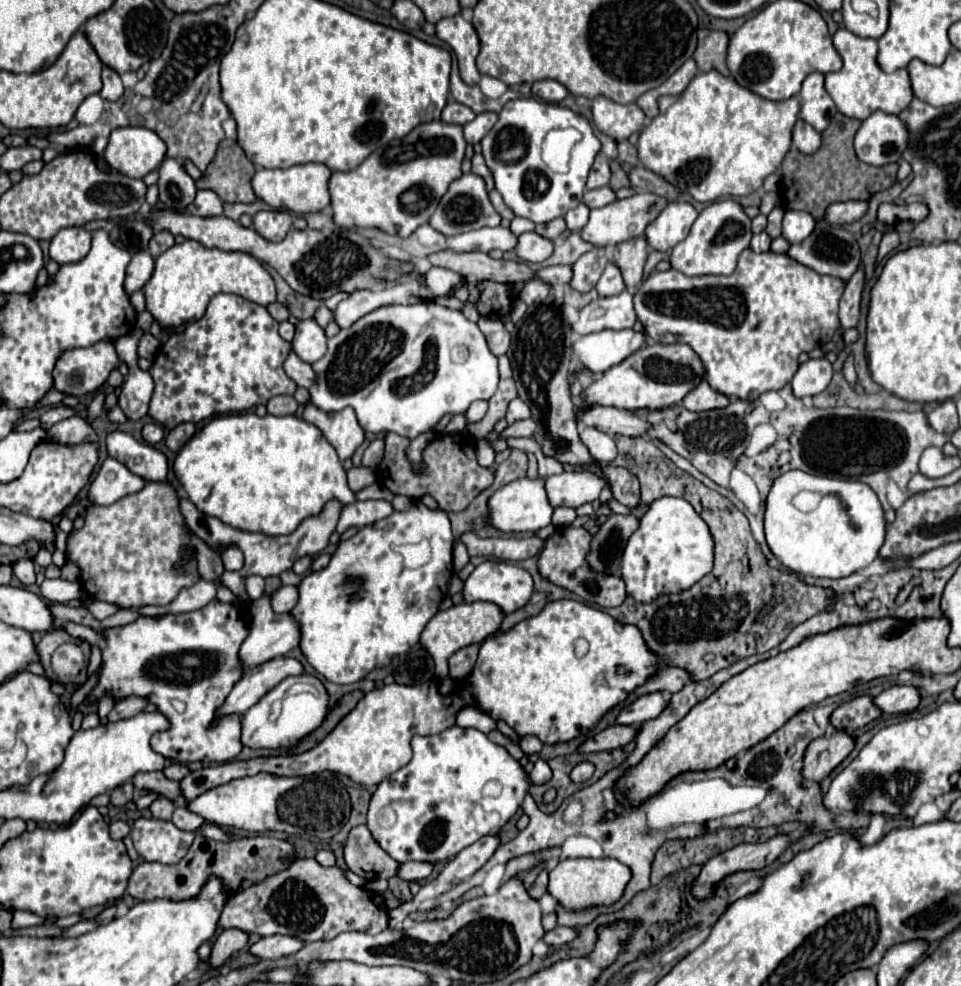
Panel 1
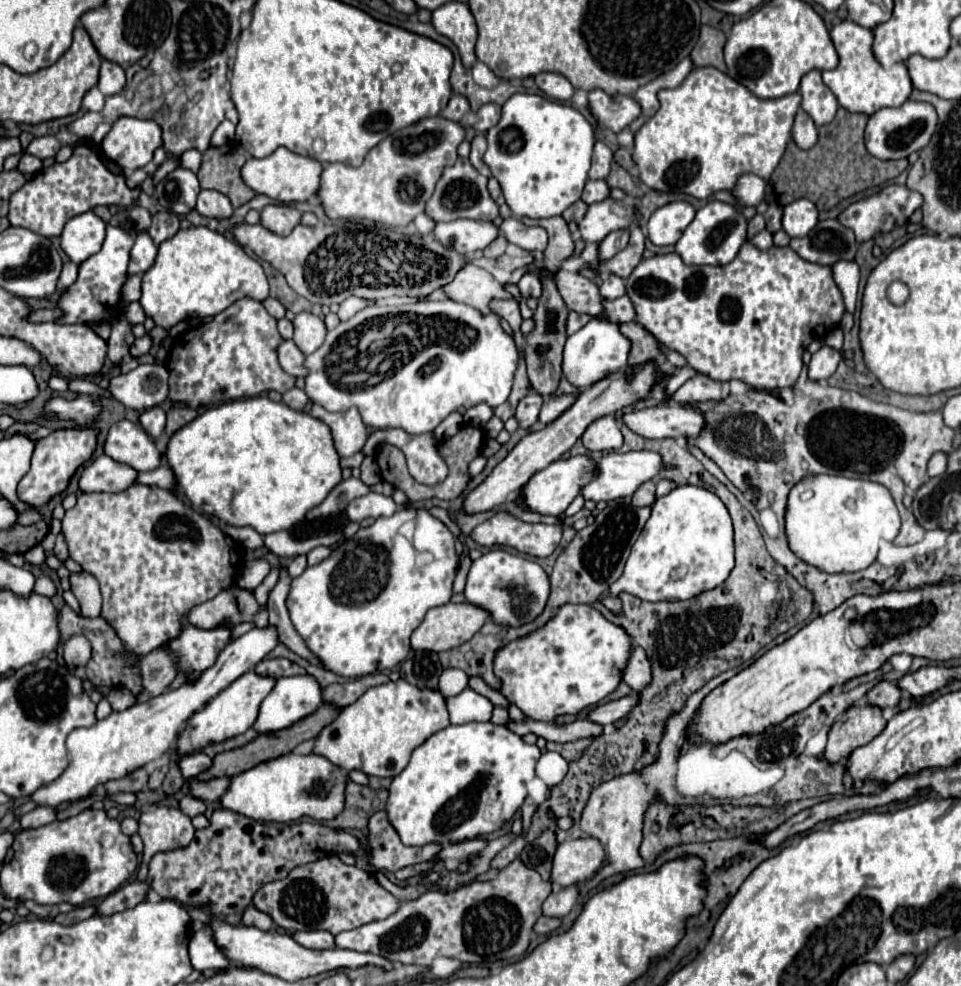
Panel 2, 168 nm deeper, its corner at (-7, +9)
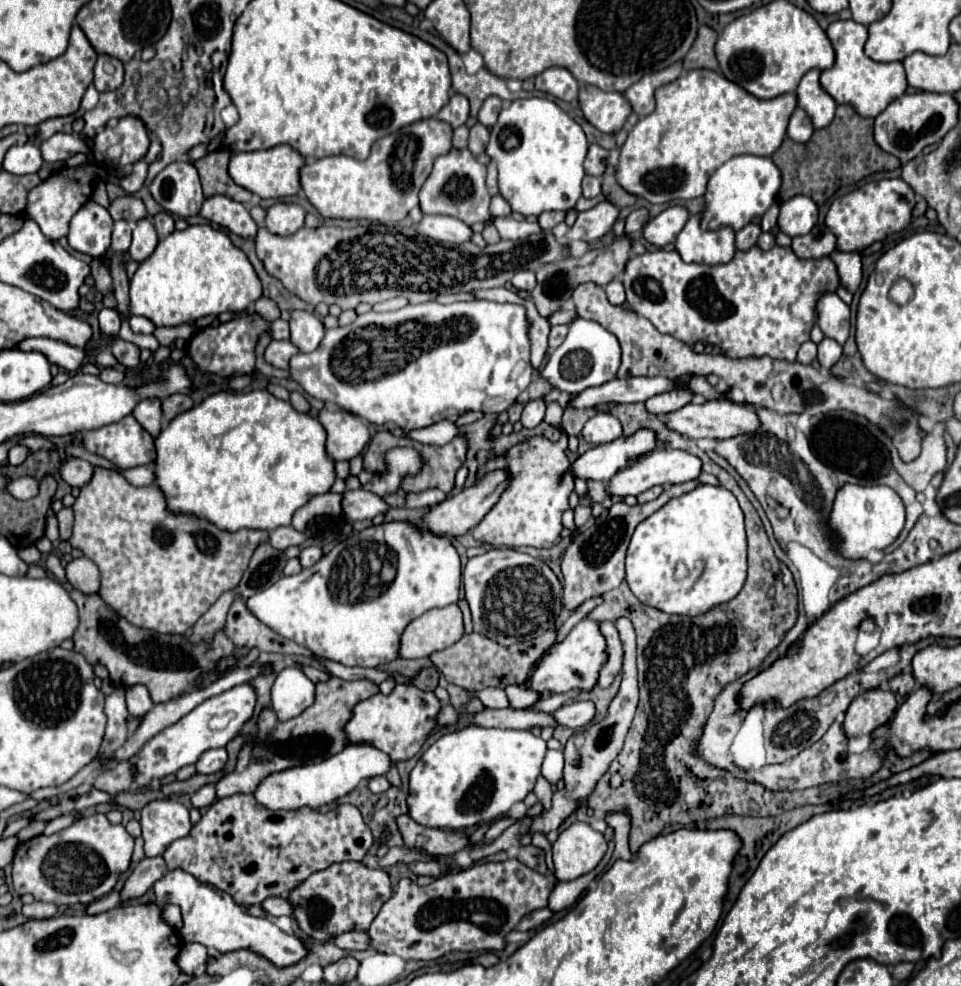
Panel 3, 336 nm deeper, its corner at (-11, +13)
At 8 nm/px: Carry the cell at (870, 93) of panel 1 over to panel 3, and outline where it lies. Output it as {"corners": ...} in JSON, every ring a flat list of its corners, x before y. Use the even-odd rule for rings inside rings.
{"corners":[[835,21,827,27,827,37,835,49,835,63,831,69,821,71,821,87,835,99,837,105,851,105,861,117,877,117,893,99,901,97,907,89,905,69,899,61,877,63,863,53,867,41,867,27,861,23]]}

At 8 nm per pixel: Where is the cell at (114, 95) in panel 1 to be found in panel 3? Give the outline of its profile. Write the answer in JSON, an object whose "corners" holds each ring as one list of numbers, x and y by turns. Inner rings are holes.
{"corners":[[99,55,93,85,97,91,115,91,123,83,123,63,109,55]]}

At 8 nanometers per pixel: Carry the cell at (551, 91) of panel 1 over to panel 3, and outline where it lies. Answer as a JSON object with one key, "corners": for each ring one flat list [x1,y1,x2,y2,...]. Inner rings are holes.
{"corners":[[551,67,535,77,535,89,561,101,575,101,579,93,579,83,567,69]]}

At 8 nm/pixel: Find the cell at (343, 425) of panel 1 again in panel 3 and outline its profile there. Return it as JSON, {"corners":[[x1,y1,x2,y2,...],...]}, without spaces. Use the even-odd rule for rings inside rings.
{"corners":[[325,407,319,413,319,421,327,431,327,455,333,461,351,461,371,439,367,425,347,411,329,411]]}

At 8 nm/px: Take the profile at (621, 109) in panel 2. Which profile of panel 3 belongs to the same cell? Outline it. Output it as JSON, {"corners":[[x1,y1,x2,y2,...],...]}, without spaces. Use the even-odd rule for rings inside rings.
{"corners":[[593,85,579,89,579,105,585,119,601,133,619,131,631,113,631,105,621,93,607,93]]}

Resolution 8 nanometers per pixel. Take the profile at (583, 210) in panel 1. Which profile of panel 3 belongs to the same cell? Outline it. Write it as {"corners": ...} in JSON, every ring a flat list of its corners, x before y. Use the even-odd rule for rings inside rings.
{"corners":[[551,211,551,213,541,213,537,217,537,223,541,225,541,229,553,229,555,225,559,225,561,221,565,219,565,213,563,211]]}

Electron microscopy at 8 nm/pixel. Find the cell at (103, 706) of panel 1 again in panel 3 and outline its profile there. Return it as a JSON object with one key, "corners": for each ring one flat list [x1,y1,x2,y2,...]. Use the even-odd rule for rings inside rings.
{"corners":[[95,467,93,477,81,487,73,503,75,525,69,543,83,551,101,571,101,599,115,609,121,617,137,627,147,627,159,633,185,633,197,619,219,599,221,593,233,589,249,565,249,557,257,545,269,541,269,531,241,529,229,533,217,529,205,519,193,515,175,515,167,511,161,489,151,483,147,487,133,487,127,479,113,469]]}

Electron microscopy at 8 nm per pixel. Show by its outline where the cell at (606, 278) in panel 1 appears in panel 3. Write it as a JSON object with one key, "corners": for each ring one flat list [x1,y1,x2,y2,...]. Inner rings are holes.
{"corners":[[611,281,607,287,605,287,605,291,607,291,607,299,613,303,613,305,623,305,625,303,625,291,623,291,623,285,621,285,621,281]]}

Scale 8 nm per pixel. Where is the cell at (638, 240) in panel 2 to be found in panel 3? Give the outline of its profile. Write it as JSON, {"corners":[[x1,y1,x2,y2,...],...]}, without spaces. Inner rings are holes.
{"corners":[[621,237,621,239,613,241,611,245,595,247,591,251,587,251,583,257,565,257,561,261,553,261,549,265,543,265,535,273,537,275,537,285,529,293,535,307,537,307,537,311,539,311,539,315,541,317,551,317,555,311,559,311,571,299,571,293,577,285,593,281,593,283,603,287,609,281,613,281,615,277,621,277,621,273,625,271,625,263,629,259,629,253,631,253,631,239]]}

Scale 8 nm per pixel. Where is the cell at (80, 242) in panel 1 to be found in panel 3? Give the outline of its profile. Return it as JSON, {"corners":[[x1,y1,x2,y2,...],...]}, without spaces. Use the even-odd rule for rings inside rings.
{"corners":[[89,199,71,219,69,227,69,245,91,257,103,257,111,245,113,219,109,211]]}

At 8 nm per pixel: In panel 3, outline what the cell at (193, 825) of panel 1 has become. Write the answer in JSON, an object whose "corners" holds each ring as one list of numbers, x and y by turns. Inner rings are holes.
{"corners":[[203,785,199,791,195,791,191,795,191,803,193,807,197,809,203,809,203,807,209,807,213,801,215,801,215,785]]}

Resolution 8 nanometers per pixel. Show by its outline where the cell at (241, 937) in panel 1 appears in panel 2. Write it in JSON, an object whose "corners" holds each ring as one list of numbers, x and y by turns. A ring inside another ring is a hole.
{"corners":[[247,907,247,909,245,909,243,919,241,919,241,925,253,925,253,927,257,927,257,929,265,929,265,931,273,929,273,921,271,921,271,917,265,915,265,913,261,913,261,911,257,911,255,907]]}

